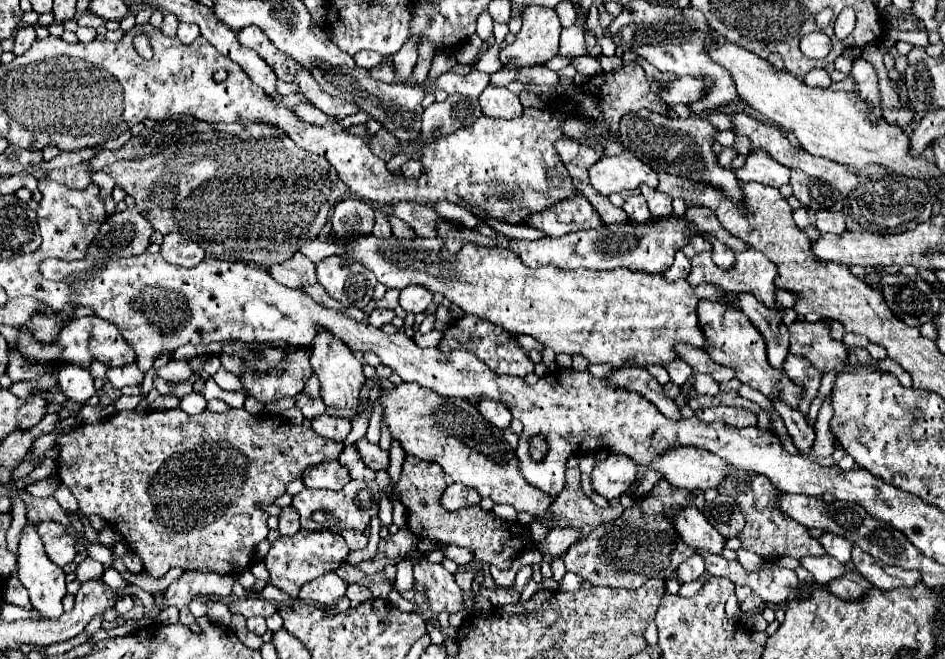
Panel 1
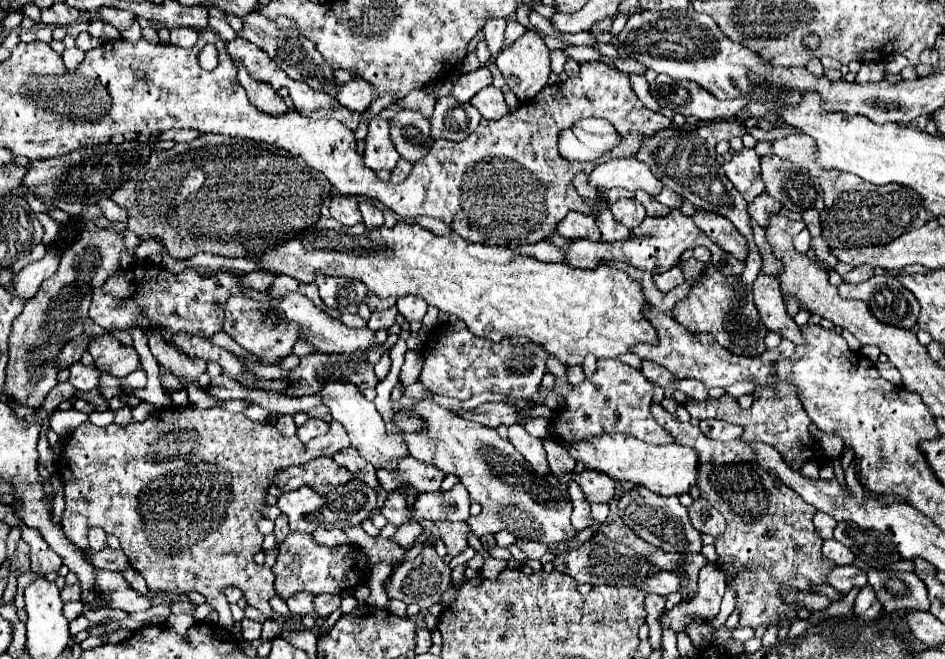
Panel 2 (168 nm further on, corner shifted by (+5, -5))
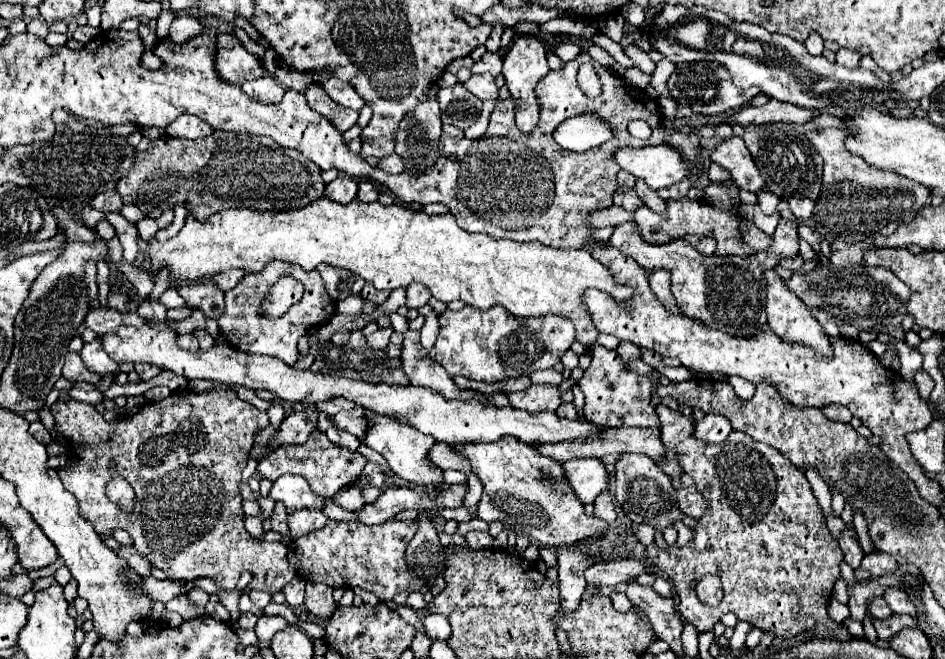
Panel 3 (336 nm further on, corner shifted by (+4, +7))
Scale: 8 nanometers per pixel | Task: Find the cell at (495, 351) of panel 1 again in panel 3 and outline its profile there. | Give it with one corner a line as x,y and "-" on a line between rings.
464,306
458,312
446,310
438,320
438,340
434,348
428,350
428,358
444,366
452,378
466,376
470,380
482,380
488,384
530,376
536,370
552,368
576,340
574,324
560,316
516,320
514,316
508,316
504,308
490,308
488,312
480,312
476,308

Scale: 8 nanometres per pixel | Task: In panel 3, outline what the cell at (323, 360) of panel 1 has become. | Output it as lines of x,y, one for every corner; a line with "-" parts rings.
364,410
364,420
366,420
368,426
366,426
366,434
364,434
362,442
366,446
370,446
372,450
380,452
388,460
394,474
398,474
400,478
404,478
404,480
408,480
410,484
416,484
416,486
438,488
442,484
442,470
426,464
428,448
432,448
432,444
436,442
436,440
432,440
432,436
426,436
426,434
418,432
414,426
402,424
402,422
394,420
392,416
380,416
372,410

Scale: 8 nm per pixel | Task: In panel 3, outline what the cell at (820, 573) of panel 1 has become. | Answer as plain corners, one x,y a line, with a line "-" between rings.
868,554
864,556
862,564
860,564
862,570
868,570
872,576
886,576
886,574
892,574
896,570
896,560
888,554

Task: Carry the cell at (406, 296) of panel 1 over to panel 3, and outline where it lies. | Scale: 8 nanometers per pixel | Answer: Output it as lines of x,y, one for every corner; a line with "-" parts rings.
410,284
406,288
406,306
408,308
422,308
424,304
428,304
430,292
428,288
424,288
424,284

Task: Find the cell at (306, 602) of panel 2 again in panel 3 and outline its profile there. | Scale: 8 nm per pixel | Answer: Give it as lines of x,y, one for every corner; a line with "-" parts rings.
294,576
284,588
284,596
286,596
286,604
290,608
296,608
296,606
302,606
304,604
304,588
306,588
306,580
302,580
300,576

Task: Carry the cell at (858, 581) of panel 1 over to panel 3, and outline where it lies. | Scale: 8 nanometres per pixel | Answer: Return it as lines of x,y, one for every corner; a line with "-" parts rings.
876,596
876,598
870,602
868,610
870,610
870,614
872,614
874,618
880,618
880,620
884,620
884,618
888,618
888,616
892,614
892,610
888,608
888,604
886,604
886,600
884,600
882,596

